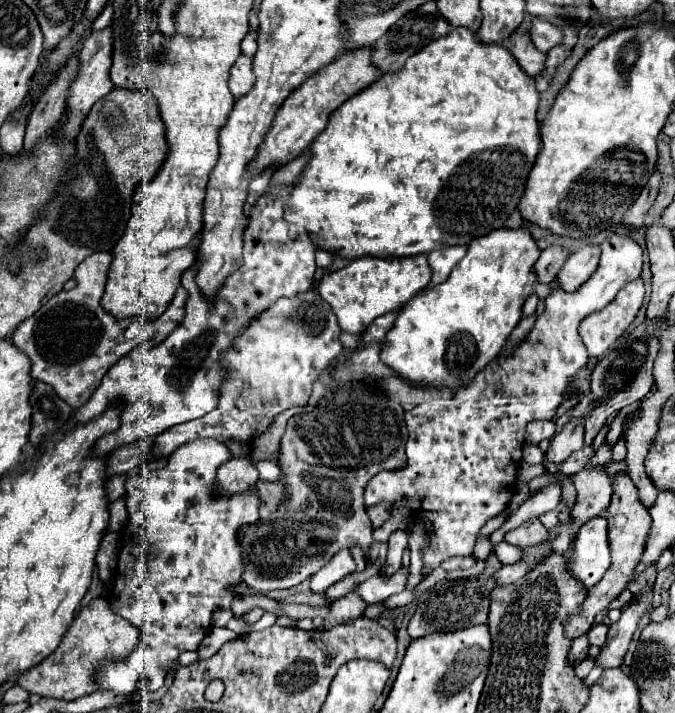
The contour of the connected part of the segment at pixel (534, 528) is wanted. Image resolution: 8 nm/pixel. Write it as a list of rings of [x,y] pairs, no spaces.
[[[532,520],[532,522],[526,522],[524,526],[508,532],[504,540],[510,544],[516,544],[520,548],[528,548],[528,546],[542,544],[546,538],[548,538],[548,528],[544,528],[540,520]]]

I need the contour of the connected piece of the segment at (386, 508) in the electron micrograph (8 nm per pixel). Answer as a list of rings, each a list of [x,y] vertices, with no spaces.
[[[380,502],[376,506],[370,506],[368,508],[368,516],[370,516],[370,522],[374,528],[380,528],[388,516],[390,516],[390,510],[392,510],[392,504],[390,502]]]

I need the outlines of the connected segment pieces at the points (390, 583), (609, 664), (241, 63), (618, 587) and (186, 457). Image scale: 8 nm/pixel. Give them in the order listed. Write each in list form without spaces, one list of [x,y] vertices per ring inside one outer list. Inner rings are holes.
[[[406,568],[398,570],[392,578],[384,578],[384,576],[376,574],[376,576],[368,578],[366,582],[362,582],[356,590],[368,604],[376,604],[376,602],[384,602],[392,594],[402,592],[404,584],[406,584]]]
[[[654,588],[648,590],[646,594],[638,596],[628,604],[626,610],[622,610],[622,618],[614,622],[608,630],[608,640],[602,646],[600,656],[596,658],[596,664],[602,668],[614,668],[622,664],[624,654],[628,652],[628,646],[632,642],[634,632],[638,630],[638,622],[642,620],[644,612],[652,606],[654,600]]]
[[[240,54],[240,58],[236,60],[236,64],[230,70],[230,90],[234,94],[234,98],[240,98],[240,94],[246,94],[252,88],[254,82],[254,74],[252,74],[252,58]]]
[[[620,472],[614,476],[614,494],[612,494],[612,504],[608,506],[608,512],[610,512],[610,516],[608,516],[608,540],[612,546],[612,566],[606,570],[604,578],[588,590],[588,598],[586,598],[584,606],[580,608],[580,614],[572,622],[568,622],[568,626],[566,626],[568,638],[578,638],[580,634],[590,630],[594,616],[598,612],[606,610],[608,604],[630,584],[632,574],[634,574],[636,566],[640,564],[640,556],[644,554],[644,546],[646,546],[650,528],[652,528],[652,518],[650,518],[648,508],[642,504],[640,496],[638,496],[638,488],[634,486],[628,472]]]
[[[192,440],[184,446],[180,446],[178,450],[174,450],[168,458],[168,466],[156,472],[146,472],[146,474],[134,474],[134,478],[130,476],[126,482],[126,506],[128,506],[128,522],[126,522],[126,544],[120,552],[118,558],[118,568],[116,568],[116,580],[114,580],[114,588],[112,588],[112,596],[110,596],[110,604],[112,610],[116,614],[120,614],[126,620],[132,620],[134,626],[138,626],[142,630],[140,634],[140,642],[138,646],[132,650],[130,656],[126,656],[124,660],[118,662],[100,662],[100,670],[96,670],[96,684],[100,692],[112,692],[116,696],[128,696],[134,690],[158,690],[164,684],[166,678],[166,668],[170,664],[174,664],[174,660],[180,656],[180,652],[184,650],[198,650],[202,642],[202,638],[206,636],[206,632],[210,629],[212,622],[212,614],[218,608],[230,608],[236,590],[232,586],[238,586],[242,582],[242,572],[244,572],[244,562],[242,562],[242,544],[238,540],[238,530],[244,524],[252,524],[260,520],[258,508],[260,508],[260,496],[256,494],[256,486],[250,486],[246,492],[240,494],[232,494],[232,496],[218,496],[214,492],[214,480],[216,480],[216,472],[218,468],[230,460],[230,450],[218,442],[218,440]]]

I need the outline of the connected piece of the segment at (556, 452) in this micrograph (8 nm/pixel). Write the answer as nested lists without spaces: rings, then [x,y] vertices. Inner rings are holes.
[[[582,416],[582,418],[572,418],[572,422],[564,424],[562,432],[558,432],[550,442],[550,448],[546,452],[548,462],[558,464],[566,460],[572,452],[584,448],[584,422],[586,418]]]

